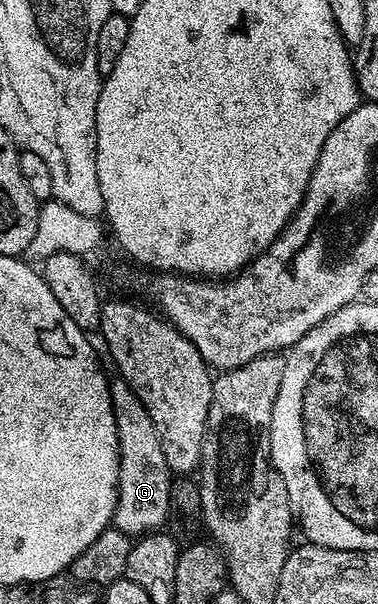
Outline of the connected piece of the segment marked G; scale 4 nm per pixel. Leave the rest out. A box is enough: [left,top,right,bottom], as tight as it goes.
[109,377,171,537]

